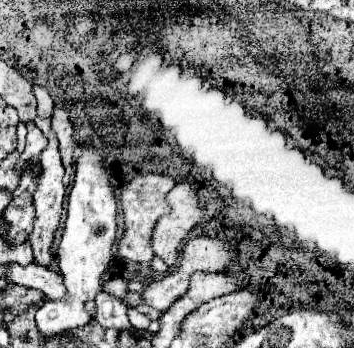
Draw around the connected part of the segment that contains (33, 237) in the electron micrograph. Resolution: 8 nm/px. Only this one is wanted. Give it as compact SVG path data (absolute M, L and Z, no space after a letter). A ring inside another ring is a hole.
M36 118L34 124L48 136L48 146L46 150L40 154L40 162L42 162L42 176L40 182L34 190L34 208L36 208L36 216L34 216L34 226L32 232L28 234L28 242L34 248L36 260L42 266L52 264L52 254L50 254L50 244L54 242L54 232L60 226L60 218L62 218L62 202L64 202L64 184L62 184L62 176L64 176L64 166L60 164L60 152L58 152L58 144L56 144L56 136L52 136L52 128L50 128L50 120L44 118Z

